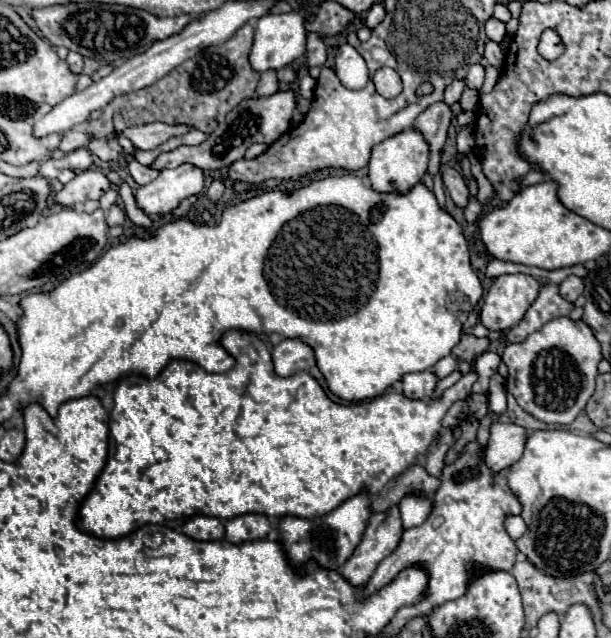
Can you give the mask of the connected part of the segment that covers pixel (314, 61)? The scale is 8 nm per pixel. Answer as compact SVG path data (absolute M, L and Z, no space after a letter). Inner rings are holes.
M318 34L308 36L308 46L306 46L306 66L324 66L326 62L326 46Z

